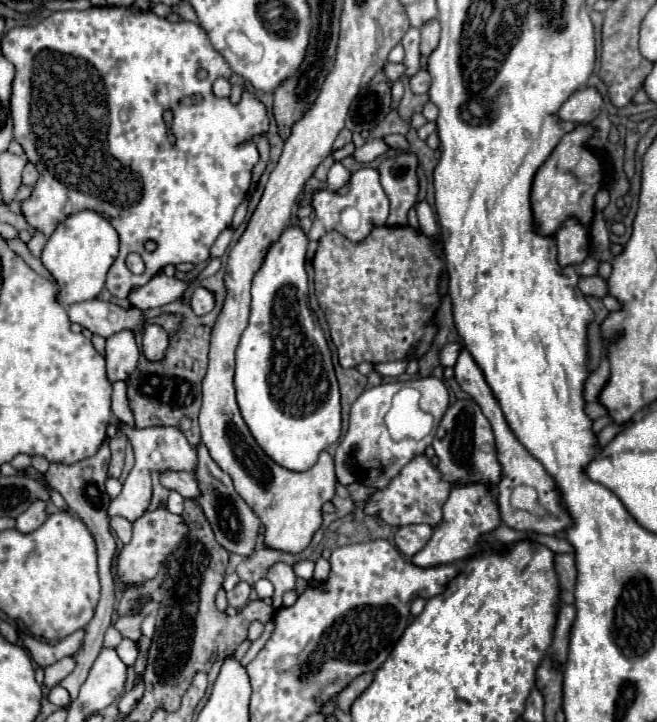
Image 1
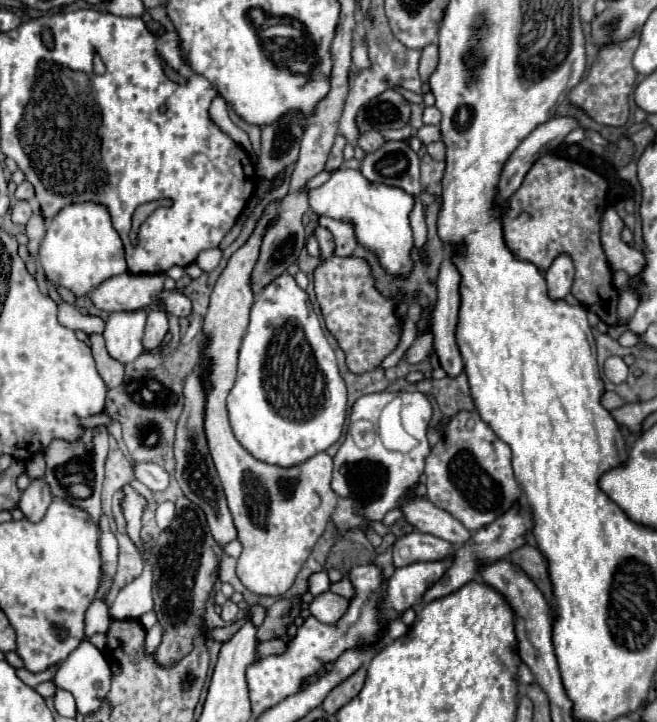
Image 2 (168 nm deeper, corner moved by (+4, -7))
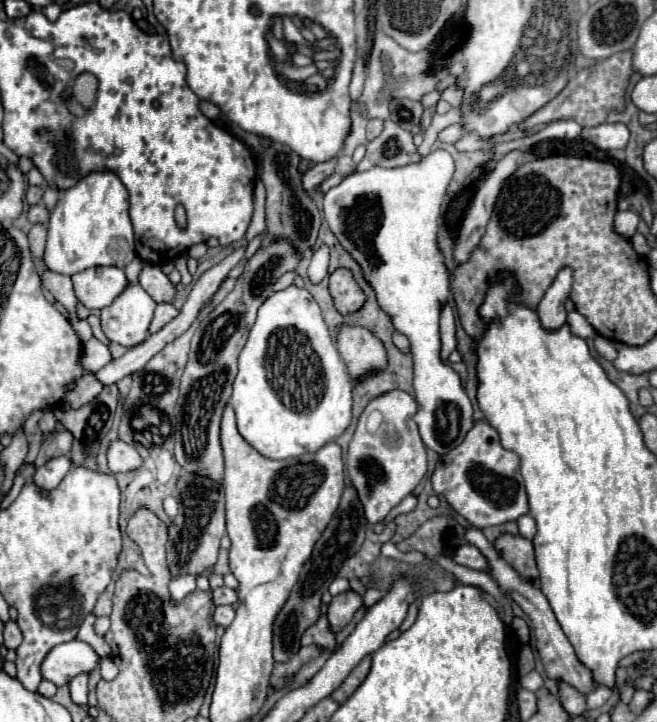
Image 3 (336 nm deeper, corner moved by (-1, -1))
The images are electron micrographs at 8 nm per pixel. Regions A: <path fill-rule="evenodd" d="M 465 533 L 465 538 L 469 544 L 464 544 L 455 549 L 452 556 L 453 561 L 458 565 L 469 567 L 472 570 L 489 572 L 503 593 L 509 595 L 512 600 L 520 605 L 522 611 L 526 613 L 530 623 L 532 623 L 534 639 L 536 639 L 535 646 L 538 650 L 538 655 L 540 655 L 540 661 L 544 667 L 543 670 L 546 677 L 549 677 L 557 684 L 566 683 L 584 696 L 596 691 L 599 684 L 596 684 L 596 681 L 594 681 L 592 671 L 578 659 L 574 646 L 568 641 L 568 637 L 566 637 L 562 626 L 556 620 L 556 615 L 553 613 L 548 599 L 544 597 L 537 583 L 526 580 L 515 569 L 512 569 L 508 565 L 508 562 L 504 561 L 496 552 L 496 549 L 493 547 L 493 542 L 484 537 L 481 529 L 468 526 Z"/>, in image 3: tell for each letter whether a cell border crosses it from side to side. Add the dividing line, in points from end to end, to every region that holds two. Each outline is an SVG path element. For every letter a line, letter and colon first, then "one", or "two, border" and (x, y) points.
A: two, border (469, 544), (473, 544), (487, 560), (489, 571)

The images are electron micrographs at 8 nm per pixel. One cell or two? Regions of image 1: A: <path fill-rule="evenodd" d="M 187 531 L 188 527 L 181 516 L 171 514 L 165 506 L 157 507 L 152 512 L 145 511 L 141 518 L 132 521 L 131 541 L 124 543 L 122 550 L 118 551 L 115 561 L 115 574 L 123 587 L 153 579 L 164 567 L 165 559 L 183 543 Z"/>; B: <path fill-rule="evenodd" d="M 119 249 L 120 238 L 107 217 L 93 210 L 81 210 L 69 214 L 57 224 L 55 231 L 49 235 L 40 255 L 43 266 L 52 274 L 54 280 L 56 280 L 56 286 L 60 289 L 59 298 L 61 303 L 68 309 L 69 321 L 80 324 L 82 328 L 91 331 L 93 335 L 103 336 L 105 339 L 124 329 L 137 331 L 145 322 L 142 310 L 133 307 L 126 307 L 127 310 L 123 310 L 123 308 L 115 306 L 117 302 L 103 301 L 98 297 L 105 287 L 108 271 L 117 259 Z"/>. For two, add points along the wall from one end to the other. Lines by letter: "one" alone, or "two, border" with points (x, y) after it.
A: one
B: two, border (97, 297), (71, 303), (67, 308)

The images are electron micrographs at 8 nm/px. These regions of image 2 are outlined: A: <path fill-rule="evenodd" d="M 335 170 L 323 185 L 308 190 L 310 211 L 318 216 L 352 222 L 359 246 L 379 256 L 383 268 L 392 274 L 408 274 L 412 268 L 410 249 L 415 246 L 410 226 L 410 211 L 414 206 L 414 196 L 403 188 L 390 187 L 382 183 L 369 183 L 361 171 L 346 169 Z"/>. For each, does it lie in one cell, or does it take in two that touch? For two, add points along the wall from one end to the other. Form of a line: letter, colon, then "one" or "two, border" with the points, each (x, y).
A: one

